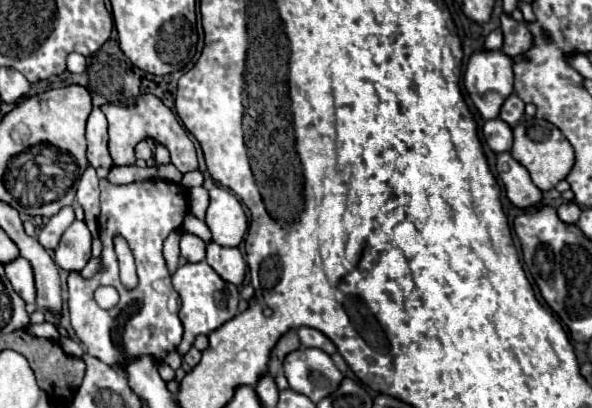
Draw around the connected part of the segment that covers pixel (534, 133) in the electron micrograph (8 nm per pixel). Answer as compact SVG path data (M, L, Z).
M527 117L523 119L515 129L513 129L513 149L511 155L529 171L533 183L541 191L553 189L561 179L569 175L569 171L575 165L575 151L567 137L549 121L537 119L537 117Z

